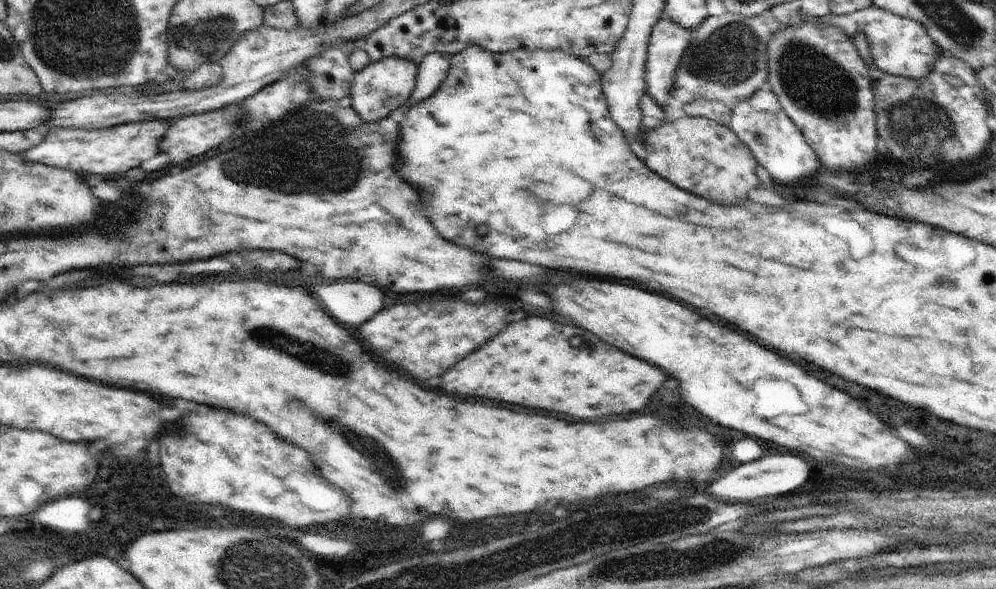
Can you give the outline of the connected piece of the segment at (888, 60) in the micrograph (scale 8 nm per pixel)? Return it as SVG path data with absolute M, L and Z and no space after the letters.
M874 5L844 16L828 13L826 16L820 17L820 20L814 20L814 22L822 22L826 26L836 26L852 39L856 34L864 34L868 38L868 44L870 44L870 48L876 57L877 65L883 71L893 75L924 78L932 72L932 68L938 60L938 54L940 54L938 45L931 36L928 36L928 32L922 24L907 18L900 18L900 16L876 8Z

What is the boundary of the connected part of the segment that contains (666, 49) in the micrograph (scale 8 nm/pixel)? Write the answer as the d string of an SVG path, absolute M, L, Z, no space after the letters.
M662 16L653 26L646 57L646 95L650 96L660 108L666 108L672 100L670 92L674 88L674 78L676 78L676 68L680 64L684 50L690 46L692 31L676 22L672 22L670 18Z

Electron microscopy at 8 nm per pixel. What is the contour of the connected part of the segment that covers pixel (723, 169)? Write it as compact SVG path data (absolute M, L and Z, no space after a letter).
M704 116L681 117L663 122L652 130L645 130L642 146L648 152L646 164L692 194L704 196L712 202L742 204L748 200L748 192L758 188L760 179L756 174L757 160L752 151L729 127Z

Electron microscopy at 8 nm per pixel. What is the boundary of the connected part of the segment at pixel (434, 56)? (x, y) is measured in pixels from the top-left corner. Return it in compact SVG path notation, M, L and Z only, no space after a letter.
M430 53L418 65L416 73L416 88L412 96L402 105L393 110L390 116L400 122L404 114L409 112L410 108L420 104L420 102L434 94L439 88L448 71L452 66L452 55L444 53Z

